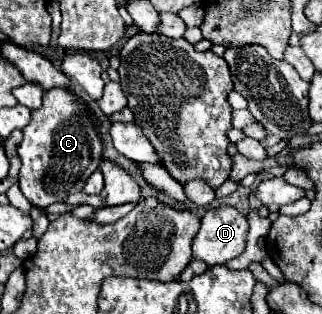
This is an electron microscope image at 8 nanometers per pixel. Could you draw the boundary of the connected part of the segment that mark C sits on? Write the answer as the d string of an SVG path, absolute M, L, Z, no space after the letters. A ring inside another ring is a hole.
M70 88L46 90L42 108L32 110L32 120L22 132L24 138L18 144L18 156L22 160L20 188L30 204L38 208L62 202L70 194L80 192L84 180L88 180L102 162L102 142L98 130L88 114L88 108L80 104Z

